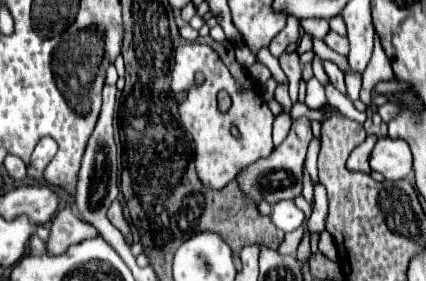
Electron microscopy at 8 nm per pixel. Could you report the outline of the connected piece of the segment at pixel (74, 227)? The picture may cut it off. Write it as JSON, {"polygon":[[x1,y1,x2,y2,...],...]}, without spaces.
{"polygon":[[64,207,52,219,50,237,46,241,46,249,48,249,50,255,60,255,70,245,80,243,84,239,90,239,94,235,98,235,96,227,92,227,90,223,82,221,80,217,76,217,70,207]]}

